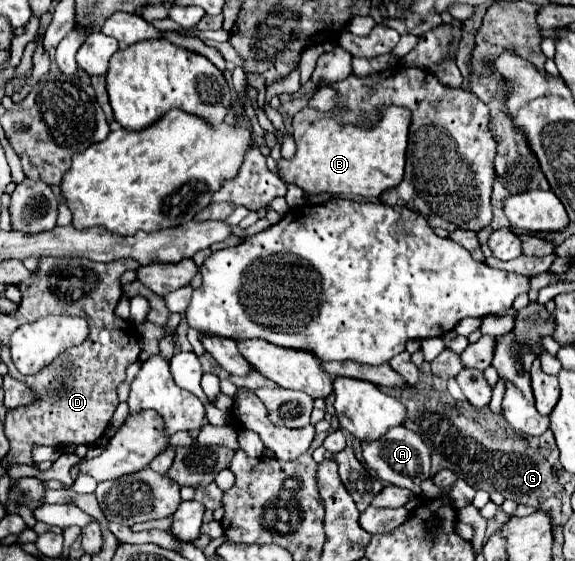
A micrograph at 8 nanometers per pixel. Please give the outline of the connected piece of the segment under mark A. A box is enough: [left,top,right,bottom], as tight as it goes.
[363,427,431,493]

